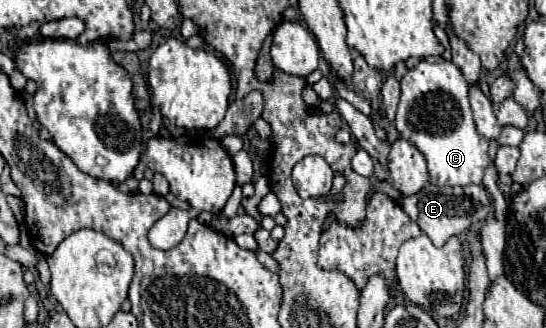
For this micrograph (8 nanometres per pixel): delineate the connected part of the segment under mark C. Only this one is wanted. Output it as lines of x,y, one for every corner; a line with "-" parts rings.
421,59
417,67
407,71
401,79
401,101
395,127
403,139
411,141
425,155
431,177
429,181
433,185
463,187
469,183
481,183
483,171
489,165
489,141
477,135
469,107
469,87
451,61
431,63

